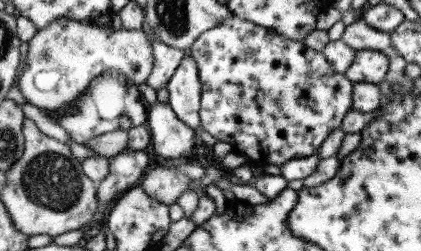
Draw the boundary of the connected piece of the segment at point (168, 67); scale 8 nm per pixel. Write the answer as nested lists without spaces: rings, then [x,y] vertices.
[[[155,39],[152,42],[152,55],[154,55],[152,71],[147,77],[145,85],[149,85],[156,91],[167,84],[169,77],[174,73],[174,69],[178,67],[183,53],[182,49],[168,47]]]

